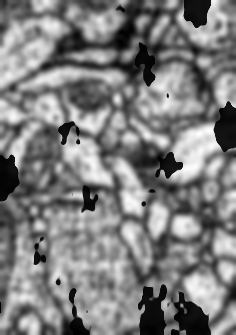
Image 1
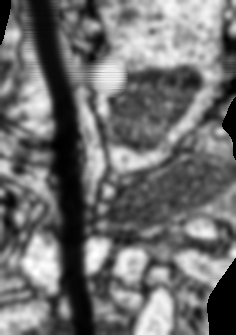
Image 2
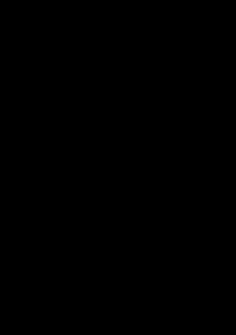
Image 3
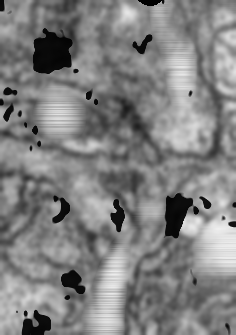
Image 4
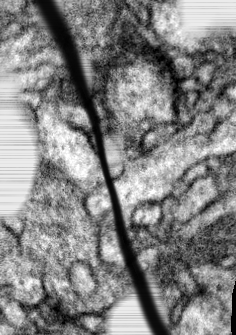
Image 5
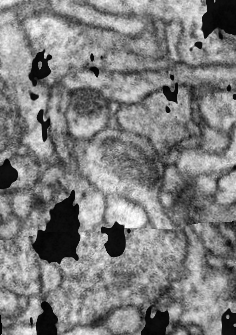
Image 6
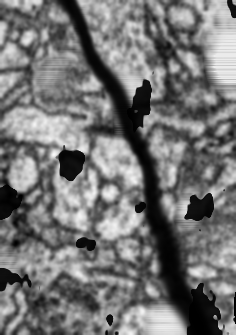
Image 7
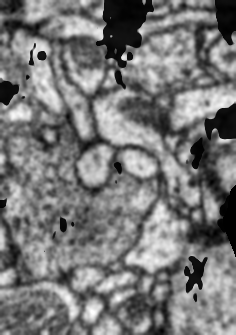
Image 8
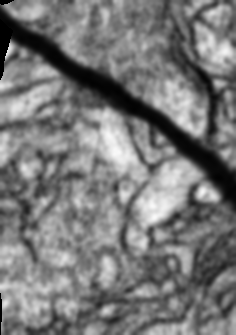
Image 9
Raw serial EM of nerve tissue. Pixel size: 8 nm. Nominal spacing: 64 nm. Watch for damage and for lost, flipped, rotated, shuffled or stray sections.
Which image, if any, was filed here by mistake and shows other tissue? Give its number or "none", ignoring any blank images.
2

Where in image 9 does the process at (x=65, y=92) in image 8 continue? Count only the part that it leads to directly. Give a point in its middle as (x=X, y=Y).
(x=126, y=192)

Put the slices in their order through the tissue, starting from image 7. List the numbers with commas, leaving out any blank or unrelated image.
7, 4, 9, 5, 1, 8, 6

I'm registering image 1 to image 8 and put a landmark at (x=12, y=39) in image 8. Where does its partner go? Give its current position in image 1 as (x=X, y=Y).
(x=19, y=90)

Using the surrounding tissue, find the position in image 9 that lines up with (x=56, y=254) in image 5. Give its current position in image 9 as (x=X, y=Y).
(x=71, y=273)

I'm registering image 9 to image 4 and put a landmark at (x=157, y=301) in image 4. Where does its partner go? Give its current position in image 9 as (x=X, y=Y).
(x=176, y=271)

